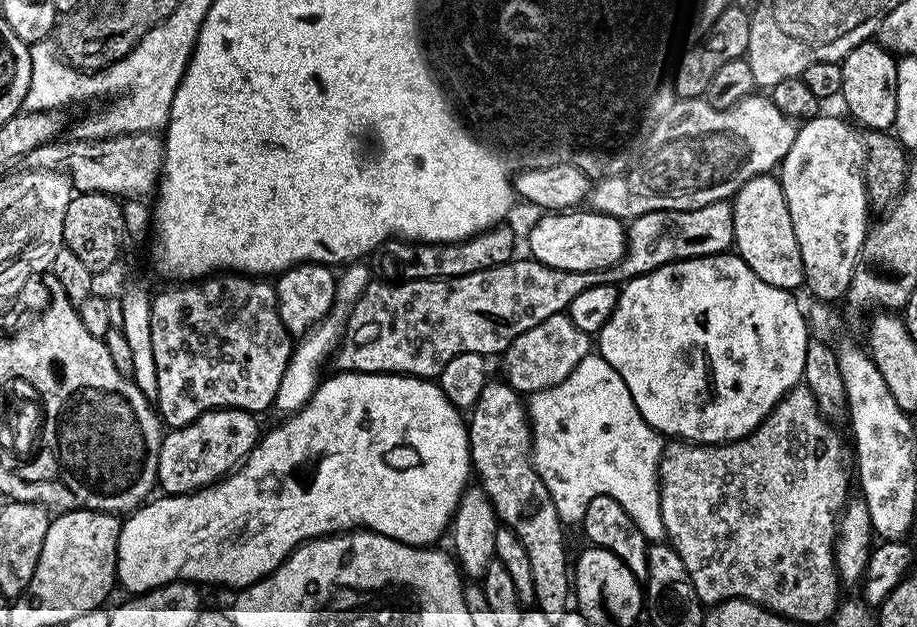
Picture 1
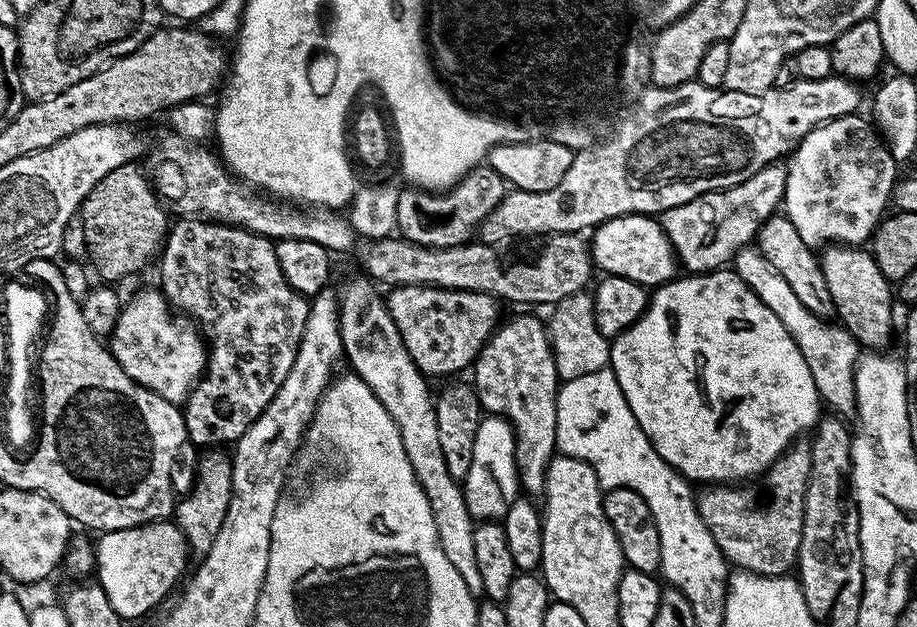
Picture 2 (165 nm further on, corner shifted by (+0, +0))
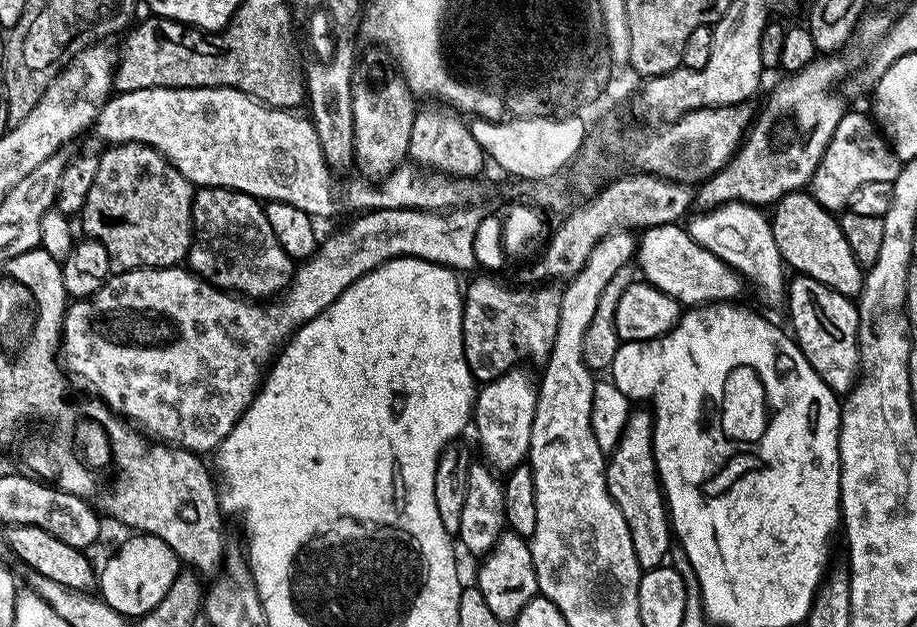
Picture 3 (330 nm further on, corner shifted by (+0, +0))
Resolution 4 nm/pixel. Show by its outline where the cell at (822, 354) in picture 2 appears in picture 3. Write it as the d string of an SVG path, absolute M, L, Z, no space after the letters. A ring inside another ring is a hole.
M719 204L717 208L696 214L700 216L693 215L686 227L698 246L722 258L722 262L730 265L751 287L752 284L756 287L757 294L770 307L776 308L779 304L781 307L786 300L786 265L778 250L778 242L774 242L771 219L760 212L763 211L755 204Z

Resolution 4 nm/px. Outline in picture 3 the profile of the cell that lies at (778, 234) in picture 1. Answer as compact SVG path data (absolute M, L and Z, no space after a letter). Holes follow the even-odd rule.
M793 275L786 284L786 309L792 319L791 335L802 350L806 362L814 366L818 378L837 394L852 391L860 371L858 326L860 310L855 299L838 294L828 284L809 276Z

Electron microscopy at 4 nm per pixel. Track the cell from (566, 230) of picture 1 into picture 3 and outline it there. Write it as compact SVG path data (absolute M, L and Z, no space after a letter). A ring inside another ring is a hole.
M680 224L643 229L638 236L635 259L643 279L670 294L670 298L677 300L681 306L736 302L741 299L740 291L746 288L745 281L730 265L710 254L710 250L698 246L687 227Z

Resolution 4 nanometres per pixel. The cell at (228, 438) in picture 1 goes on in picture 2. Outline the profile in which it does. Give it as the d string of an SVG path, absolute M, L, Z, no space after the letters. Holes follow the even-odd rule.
M208 450L203 453L200 465L196 468L196 481L192 489L175 501L174 522L182 530L188 543L188 554L193 561L199 562L210 554L218 530L230 510L230 490L232 489L232 462L229 453L224 450Z

